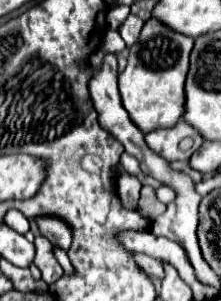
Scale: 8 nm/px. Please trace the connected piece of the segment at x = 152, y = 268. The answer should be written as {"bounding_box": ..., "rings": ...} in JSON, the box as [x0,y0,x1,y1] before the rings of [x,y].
{"bounding_box":[134,252,164,279],"rings":[[[134,252],[134,260],[140,267],[149,275],[163,279],[164,277],[164,268],[159,261],[156,259],[151,259],[152,257],[143,254]]]}

